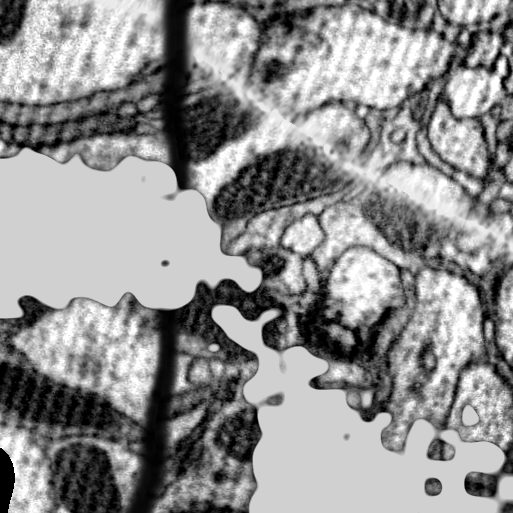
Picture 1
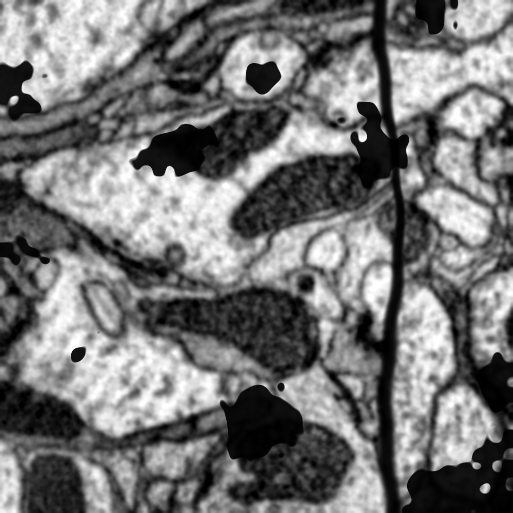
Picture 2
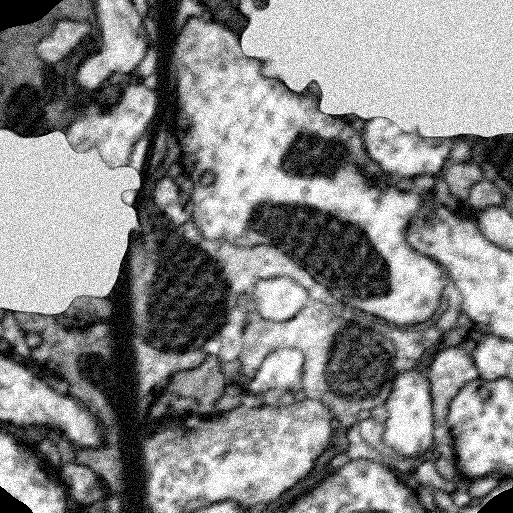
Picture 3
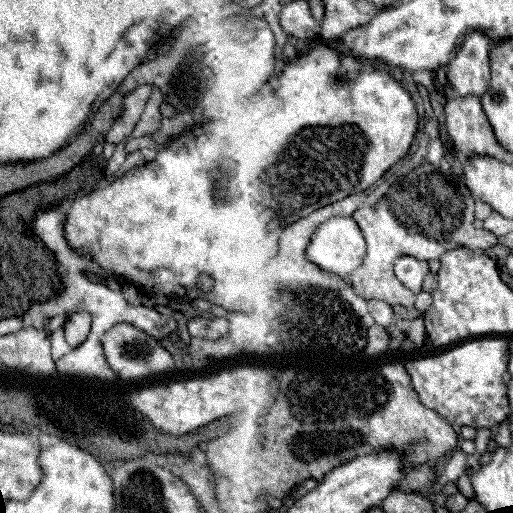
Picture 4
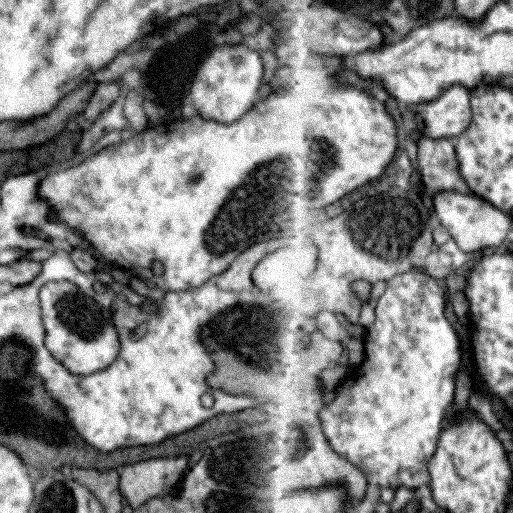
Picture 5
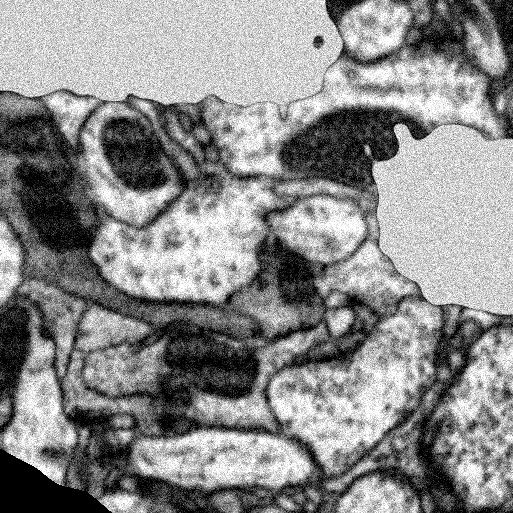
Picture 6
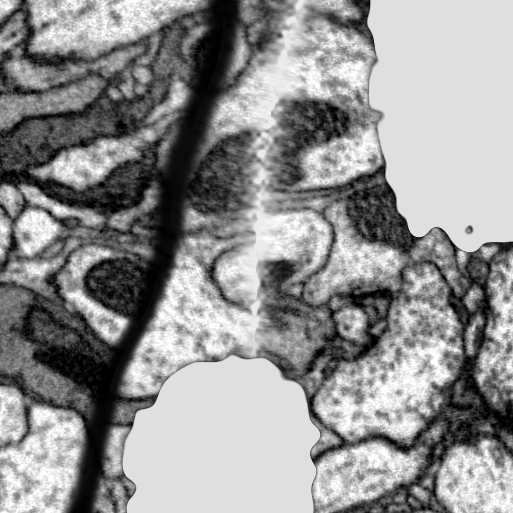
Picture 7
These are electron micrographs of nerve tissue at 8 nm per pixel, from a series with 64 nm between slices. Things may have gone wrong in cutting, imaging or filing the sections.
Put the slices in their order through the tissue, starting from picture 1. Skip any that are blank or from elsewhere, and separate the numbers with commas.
1, 2, 3, 4, 5, 6, 7

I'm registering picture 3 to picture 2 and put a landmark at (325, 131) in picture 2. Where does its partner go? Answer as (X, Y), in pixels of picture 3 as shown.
(387, 230)

